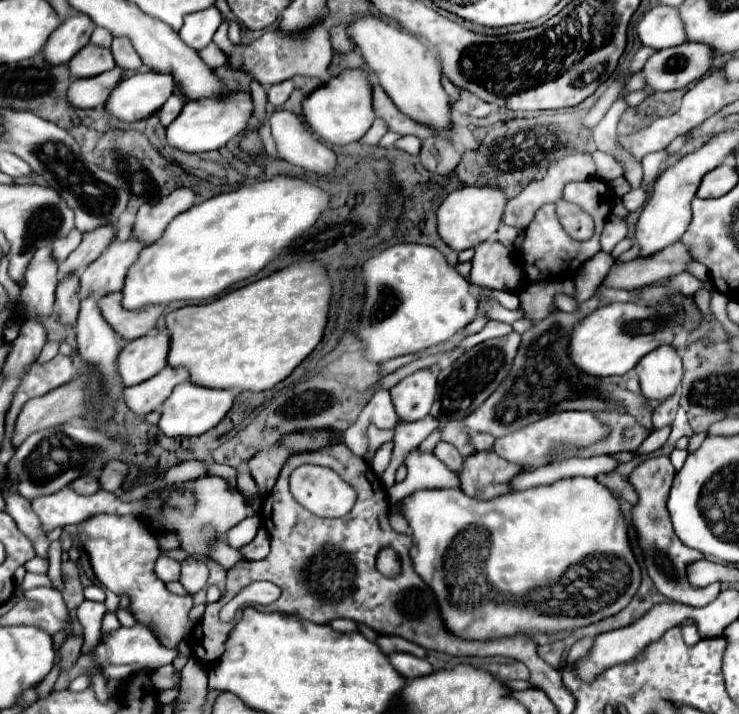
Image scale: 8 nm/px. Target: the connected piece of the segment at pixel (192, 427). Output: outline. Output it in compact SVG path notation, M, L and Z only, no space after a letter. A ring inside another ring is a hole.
M186 381L186 383L178 385L172 391L172 395L166 399L166 403L162 405L162 419L160 419L158 427L168 437L202 435L202 433L214 429L226 417L226 413L232 409L236 395L238 393L232 389L210 389L210 387L202 387L202 385Z

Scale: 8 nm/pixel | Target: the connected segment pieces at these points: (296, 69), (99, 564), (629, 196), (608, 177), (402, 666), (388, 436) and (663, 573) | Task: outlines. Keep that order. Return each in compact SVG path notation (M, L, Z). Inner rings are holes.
M222 21L222 25L214 33L214 43L230 57L228 63L232 63L238 69L252 71L252 77L258 79L264 87L282 83L296 75L318 77L323 83L327 83L332 78L328 72L328 65L332 59L332 45L330 45L326 23L316 23L308 31L298 31L298 33L282 33L278 29L266 31L252 45L234 47L228 39L228 21Z
M98 515L96 519L82 523L80 527L82 531L78 539L90 555L96 577L112 593L130 597L130 613L134 615L134 619L146 625L156 635L156 639L170 649L178 647L180 641L186 641L190 627L188 613L194 607L194 601L190 595L180 597L170 593L156 577L154 563L160 557L160 547L156 537L146 529L146 525L140 519L132 519L128 515Z
M640 187L640 189L628 191L628 193L622 197L622 203L624 203L624 207L626 207L628 211L638 211L640 207L644 207L646 199L648 199L648 191Z
M596 151L592 155L594 155L594 161L596 161L596 175L600 179L604 179L608 183L608 181L612 181L616 177L622 177L624 171L618 165L618 161L614 161L614 157L610 157L606 153L600 153L600 151Z
M390 653L388 659L392 661L394 669L398 673L402 673L406 679L414 679L414 677L422 677L422 675L430 675L434 671L434 667L420 657L414 657L410 653Z
M368 427L368 439L372 443L372 455L368 455L368 461L372 461L374 449L380 447L382 443L386 443L386 441L392 441L392 437L394 437L394 431L380 431L376 427Z
M656 457L656 459L648 459L642 461L632 473L630 473L630 483L634 485L634 489L638 491L640 501L632 507L632 521L638 533L638 545L642 549L644 555L644 565L646 571L650 575L650 579L654 581L656 589L670 601L678 601L684 605L692 605L692 607L704 607L708 603L712 603L718 593L720 593L720 583L708 585L704 587L704 597L696 597L696 587L690 585L688 577L686 577L686 569L690 563L702 559L704 555L696 549L686 547L674 533L672 529L672 521L670 521L670 513L666 509L666 501L668 501L668 493L674 481L676 469L672 467L668 457Z

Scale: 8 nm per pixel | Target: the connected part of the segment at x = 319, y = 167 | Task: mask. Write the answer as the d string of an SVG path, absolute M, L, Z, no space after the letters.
M288 109L274 111L270 115L270 127L276 141L276 151L282 159L320 175L334 171L334 151L318 141L314 133L310 133L310 129L296 113Z

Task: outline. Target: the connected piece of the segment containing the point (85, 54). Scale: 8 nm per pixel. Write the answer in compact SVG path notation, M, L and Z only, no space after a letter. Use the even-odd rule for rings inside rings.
M88 43L84 49L80 49L74 55L74 59L68 63L68 67L74 77L94 77L94 75L100 75L100 73L116 67L116 63L114 63L110 49Z

